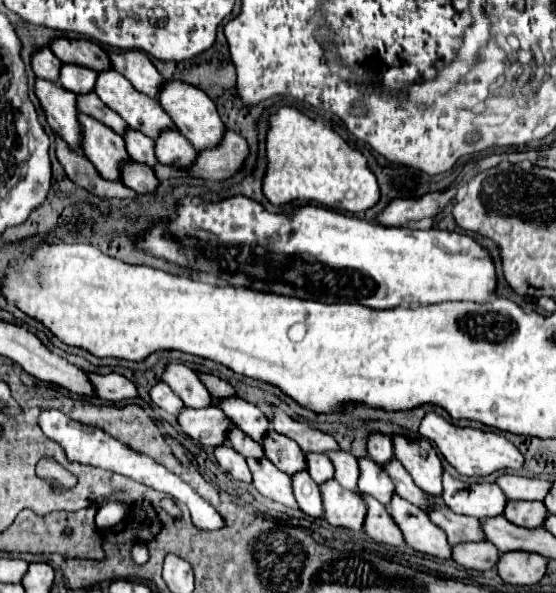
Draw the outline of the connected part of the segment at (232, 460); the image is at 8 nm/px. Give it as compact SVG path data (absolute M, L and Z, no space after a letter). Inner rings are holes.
M230 444L228 446L218 446L214 452L218 464L234 478L240 482L248 482L252 484L252 472L246 464L246 458L242 454L238 454Z

